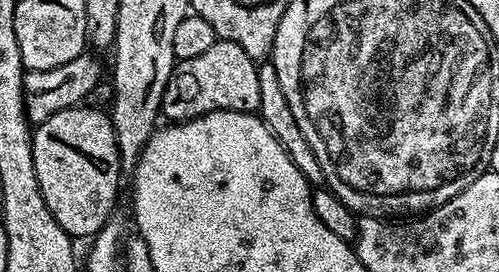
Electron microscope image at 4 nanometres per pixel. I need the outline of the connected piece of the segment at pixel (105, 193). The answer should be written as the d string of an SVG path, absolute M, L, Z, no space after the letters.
M75 106L58 113L45 121L37 123L32 133L34 150L34 170L38 174L38 186L50 214L66 230L69 236L92 238L113 219L112 211L116 208L116 199L120 196L120 147L116 141L116 130L112 117L103 107Z

